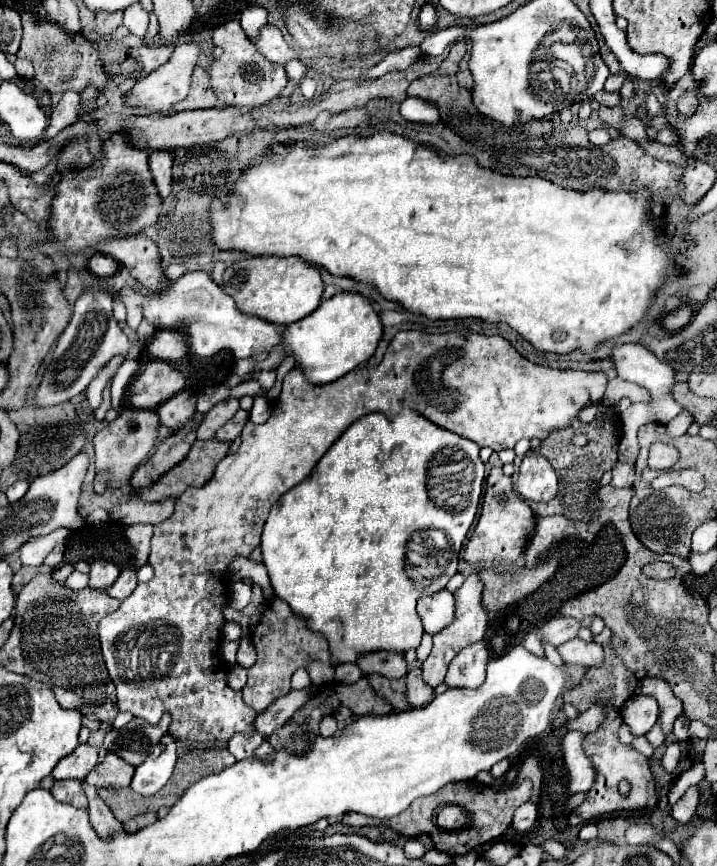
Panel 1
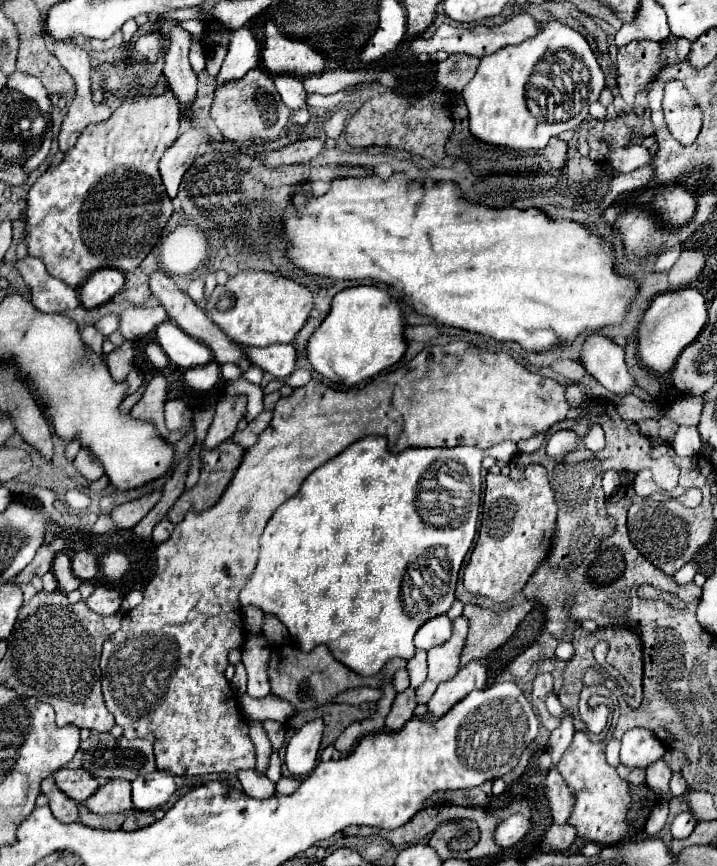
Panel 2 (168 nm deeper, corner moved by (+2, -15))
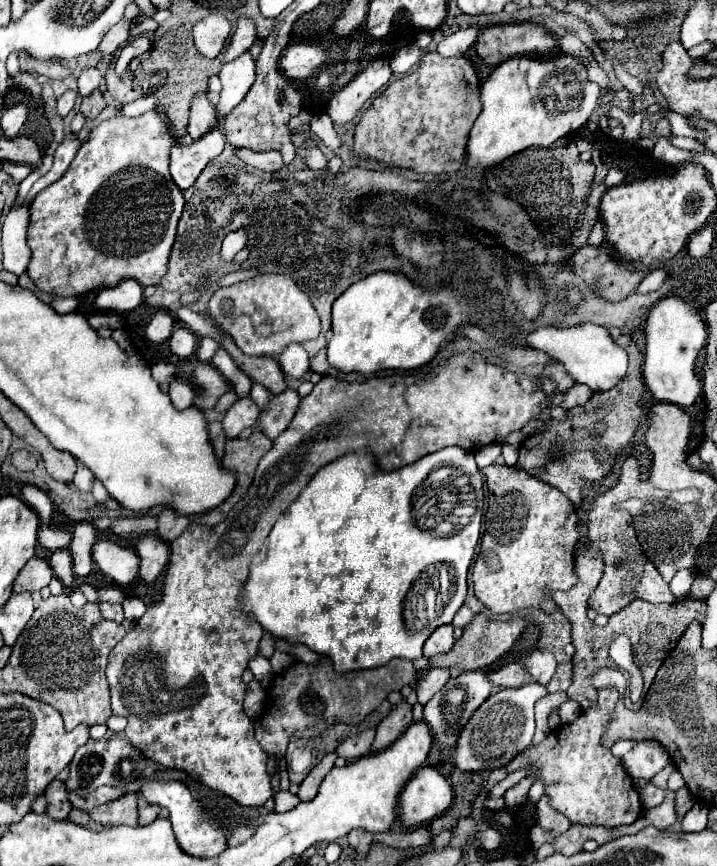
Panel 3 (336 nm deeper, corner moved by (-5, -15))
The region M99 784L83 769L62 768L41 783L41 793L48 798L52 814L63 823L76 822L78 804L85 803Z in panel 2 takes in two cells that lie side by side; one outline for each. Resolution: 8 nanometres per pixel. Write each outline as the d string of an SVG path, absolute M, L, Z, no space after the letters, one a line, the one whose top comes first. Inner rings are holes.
M67 766L56 771L53 776L58 788L77 805L85 803L99 788L96 778L83 769L70 769Z
M53 775L48 776L41 783L41 793L48 798L48 803L52 814L56 820L63 823L76 822L78 805L72 799L64 795L64 792L56 785Z

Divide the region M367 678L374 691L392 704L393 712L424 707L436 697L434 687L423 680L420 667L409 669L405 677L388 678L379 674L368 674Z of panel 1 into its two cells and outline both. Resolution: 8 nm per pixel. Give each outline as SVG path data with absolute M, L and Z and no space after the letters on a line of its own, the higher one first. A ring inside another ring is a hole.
M422 668L409 669L405 676L407 683L407 698L411 708L424 707L436 697L434 687L427 685L422 678Z
M368 674L367 678L374 691L392 704L393 712L409 711L411 709L407 698L405 677L388 678L379 674Z

